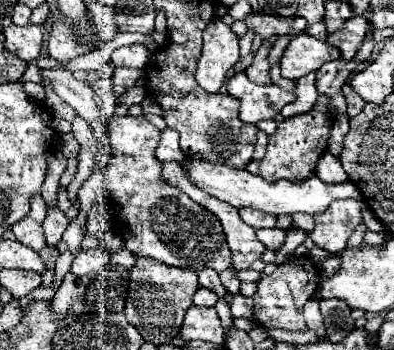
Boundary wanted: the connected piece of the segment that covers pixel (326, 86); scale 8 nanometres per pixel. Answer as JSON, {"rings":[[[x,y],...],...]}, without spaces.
{"rings":[[[369,27],[367,39],[365,39],[361,51],[355,55],[355,59],[351,59],[351,61],[345,61],[345,59],[329,61],[315,75],[317,91],[319,91],[319,95],[325,95],[329,99],[329,107],[333,107],[333,113],[345,113],[347,103],[345,103],[345,97],[341,93],[341,85],[345,85],[347,79],[349,79],[349,75],[353,73],[353,69],[359,63],[367,61],[371,57],[371,53],[373,53],[373,37],[371,37],[371,31],[373,29]]]}

